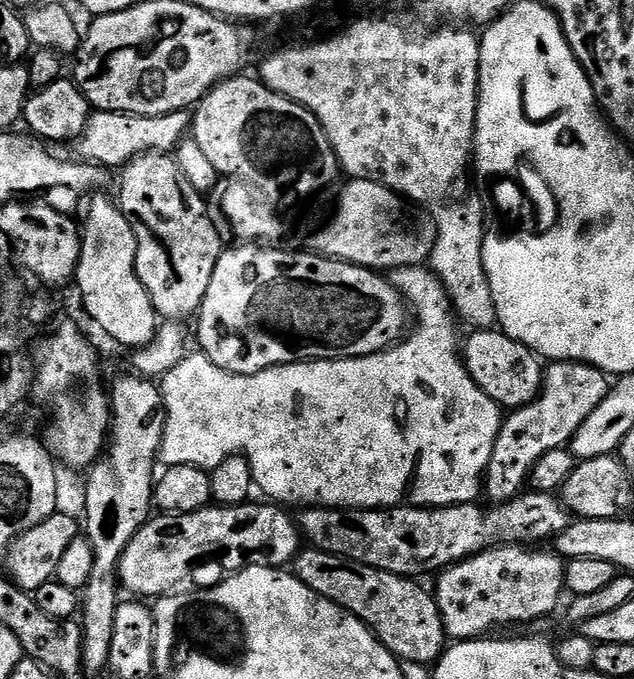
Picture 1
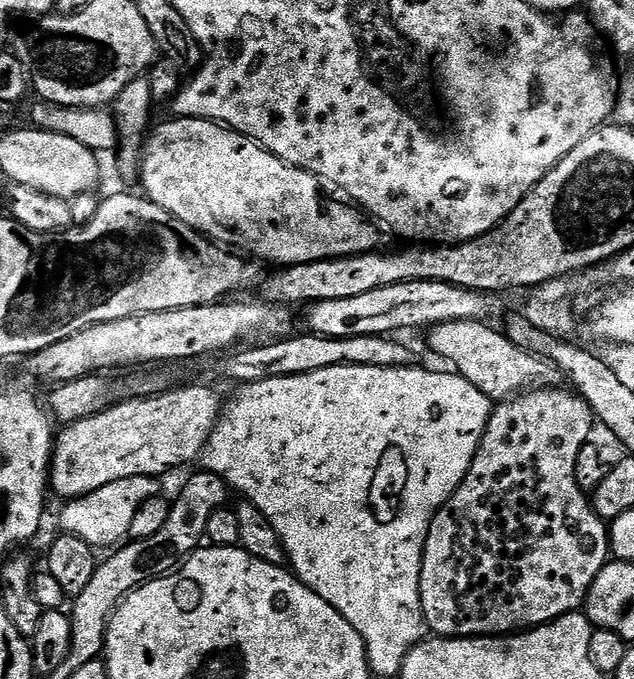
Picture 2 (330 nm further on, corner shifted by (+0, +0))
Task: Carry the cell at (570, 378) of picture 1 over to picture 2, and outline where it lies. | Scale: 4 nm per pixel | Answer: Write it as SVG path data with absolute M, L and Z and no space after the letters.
M529 390L511 400L497 403L492 410L492 417L484 427L484 435L474 454L474 462L462 478L458 490L438 510L430 522L428 537L424 543L422 574L420 575L420 597L424 611L424 623L429 633L440 638L467 638L470 636L503 636L515 634L521 630L536 628L548 624L559 616L577 611L588 599L588 591L598 578L605 564L610 560L610 528L600 519L592 508L592 501L578 486L574 478L574 462L578 462L578 450L588 443L588 435L594 423L594 415L583 397L575 391L556 392L560 390Z

